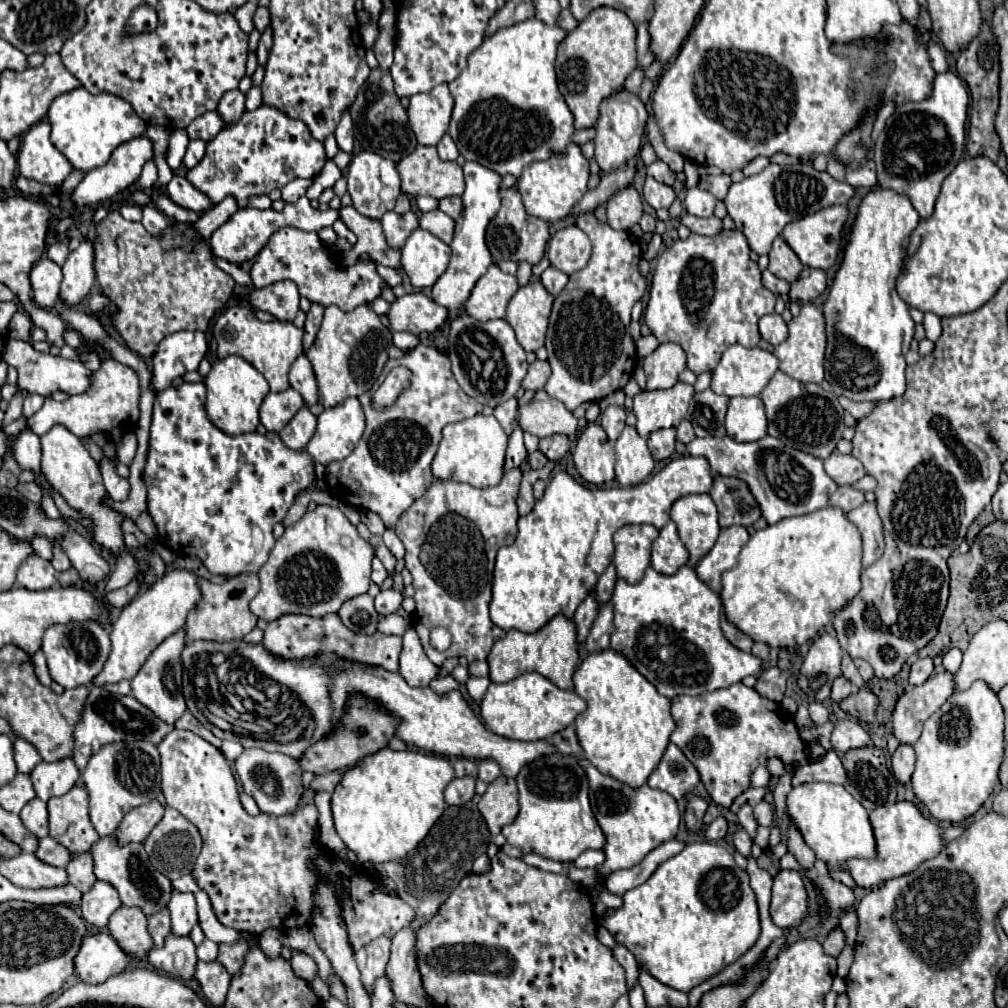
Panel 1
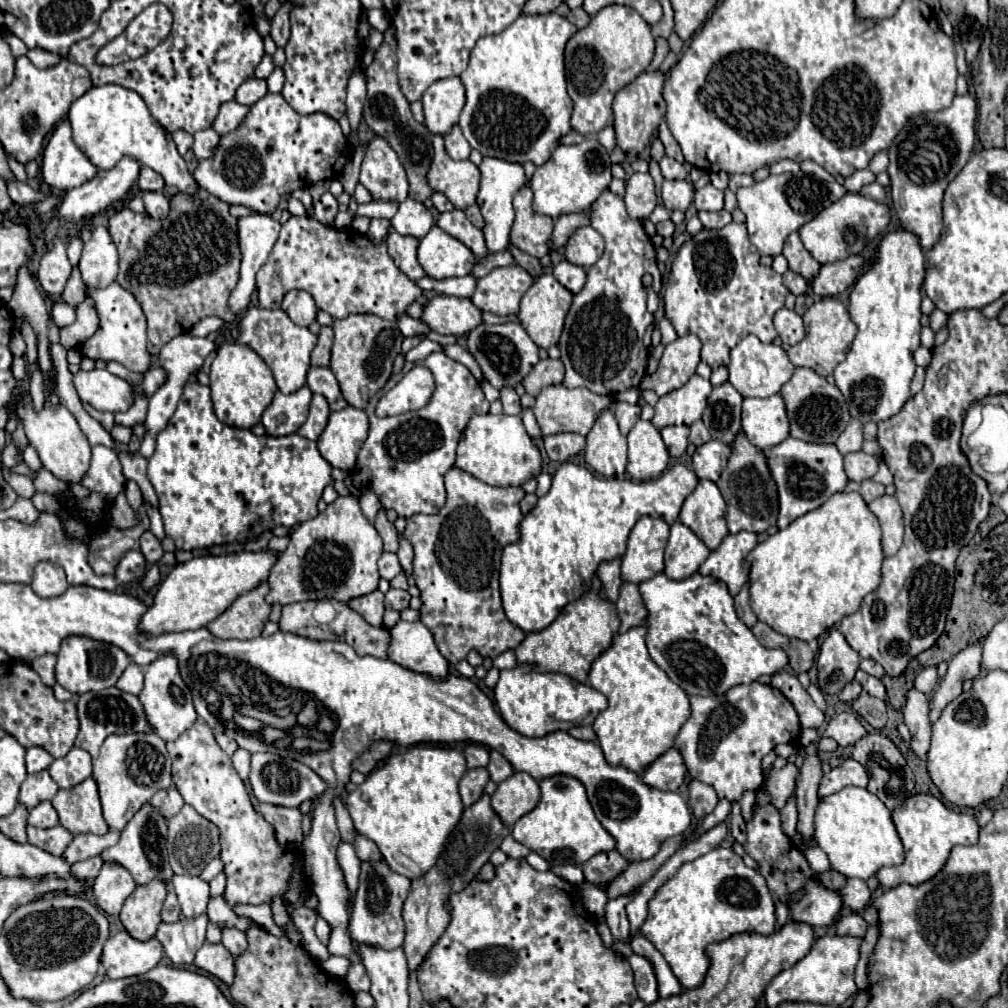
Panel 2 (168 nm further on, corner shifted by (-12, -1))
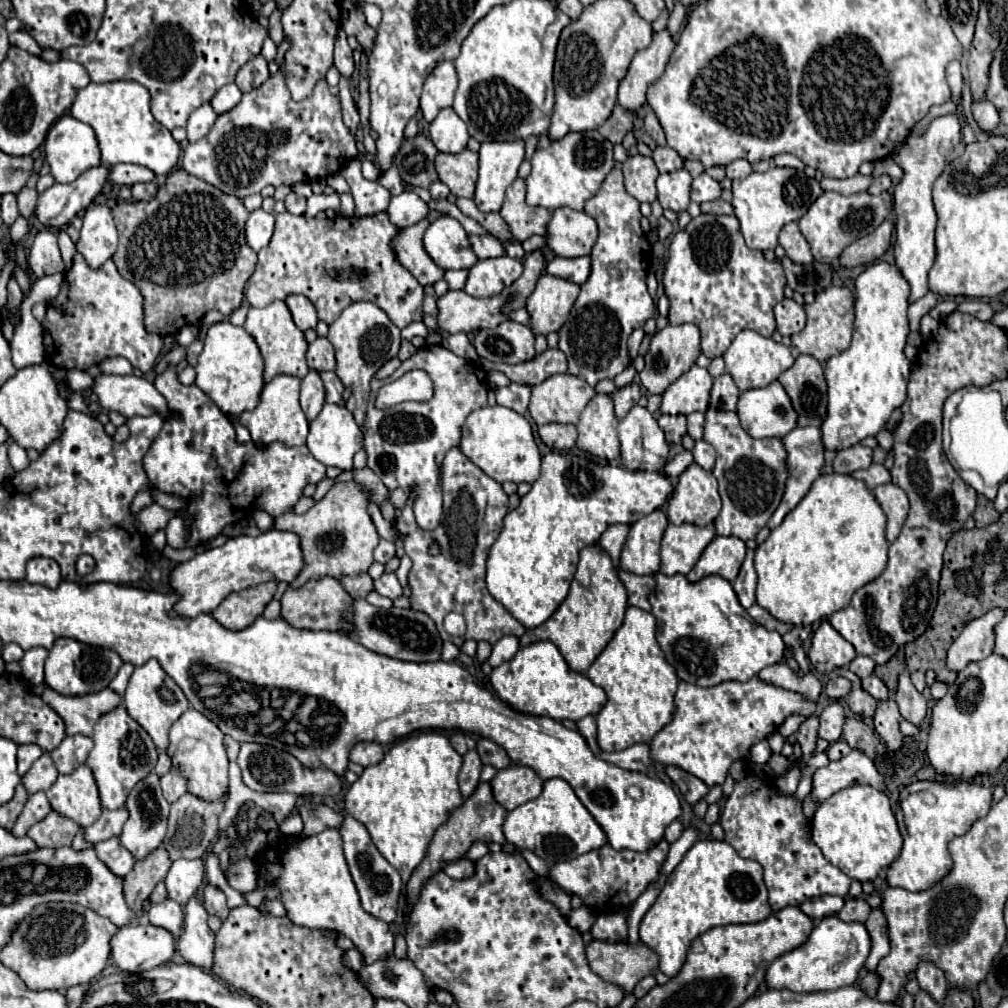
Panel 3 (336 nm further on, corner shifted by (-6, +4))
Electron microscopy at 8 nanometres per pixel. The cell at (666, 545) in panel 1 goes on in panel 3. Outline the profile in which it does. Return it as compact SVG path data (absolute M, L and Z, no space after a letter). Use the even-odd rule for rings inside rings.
M683 523L669 525L661 541L661 573L663 575L687 575L703 549L715 537L715 525L705 527Z

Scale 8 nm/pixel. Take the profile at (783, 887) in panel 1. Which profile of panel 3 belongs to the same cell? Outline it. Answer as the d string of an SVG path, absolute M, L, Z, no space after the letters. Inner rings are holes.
M821 895L815 899L809 899L801 905L801 911L807 913L811 919L823 919L829 915L837 915L837 911L843 907L843 899L837 895Z

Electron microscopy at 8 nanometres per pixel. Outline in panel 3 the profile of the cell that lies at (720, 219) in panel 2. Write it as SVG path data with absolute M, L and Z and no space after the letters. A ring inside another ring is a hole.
M715 199L715 201L709 201L709 203L701 203L701 211L703 213L711 213L711 215L733 215L731 203L727 203L723 199Z

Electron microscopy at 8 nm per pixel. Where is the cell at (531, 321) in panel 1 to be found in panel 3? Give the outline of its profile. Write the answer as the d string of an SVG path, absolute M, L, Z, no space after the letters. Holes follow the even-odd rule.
M543 273L527 303L527 311L533 321L533 333L547 335L551 331L559 331L567 321L577 295L577 283Z

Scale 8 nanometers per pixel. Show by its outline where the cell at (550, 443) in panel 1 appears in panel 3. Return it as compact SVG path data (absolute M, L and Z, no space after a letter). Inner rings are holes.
M547 423L541 425L539 437L543 443L555 451L569 451L577 441L577 429L575 425L561 425L561 423Z

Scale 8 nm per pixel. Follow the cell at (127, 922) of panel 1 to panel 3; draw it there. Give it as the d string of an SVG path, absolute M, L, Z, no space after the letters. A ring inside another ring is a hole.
M163 847L151 851L145 859L137 861L129 875L125 875L125 899L129 907L141 911L143 899L149 899L153 887L165 879L171 859Z

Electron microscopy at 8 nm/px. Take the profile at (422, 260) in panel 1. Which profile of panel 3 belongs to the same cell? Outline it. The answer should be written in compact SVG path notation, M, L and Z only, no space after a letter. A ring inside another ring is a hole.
M441 215L425 231L425 251L441 269L471 269L479 259L457 219Z

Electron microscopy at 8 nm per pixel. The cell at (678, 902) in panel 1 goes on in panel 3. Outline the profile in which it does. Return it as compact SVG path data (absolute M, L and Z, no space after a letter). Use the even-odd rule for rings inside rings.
M701 839L667 877L657 901L641 921L639 937L659 955L659 969L667 977L673 977L683 967L687 949L697 935L719 925L757 923L769 915L771 907L763 883L763 867L753 859L739 857L725 841Z

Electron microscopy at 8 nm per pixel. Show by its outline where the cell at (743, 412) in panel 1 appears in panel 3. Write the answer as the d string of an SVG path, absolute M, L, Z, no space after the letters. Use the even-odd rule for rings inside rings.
M773 381L767 387L761 389L749 389L743 391L737 403L737 415L741 419L741 427L751 435L751 437L783 437L791 429L797 427L797 413L791 405L789 395L785 393L783 385L779 381Z

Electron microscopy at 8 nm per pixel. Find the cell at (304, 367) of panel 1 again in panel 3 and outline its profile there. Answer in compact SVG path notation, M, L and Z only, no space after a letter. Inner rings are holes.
M321 373L321 379L323 379L323 385L325 385L325 401L327 403L337 403L337 405L343 405L343 383L341 379L335 375L335 373Z

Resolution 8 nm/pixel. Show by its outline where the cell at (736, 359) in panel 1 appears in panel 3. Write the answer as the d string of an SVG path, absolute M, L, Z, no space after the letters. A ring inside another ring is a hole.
M741 331L731 347L725 351L723 355L725 359L725 367L727 367L727 373L733 375L733 381L737 383L737 387L741 391L747 391L747 389L757 389L757 387L767 387L771 381L775 381L783 371L787 371L791 365L793 365L793 355L789 351L789 347L785 347L783 343L775 343L773 339L767 339L767 337L761 337L759 333L755 331Z

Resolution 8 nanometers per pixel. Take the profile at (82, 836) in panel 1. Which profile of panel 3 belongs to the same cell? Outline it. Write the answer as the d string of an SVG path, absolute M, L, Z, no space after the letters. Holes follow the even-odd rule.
M79 765L69 775L59 775L45 793L59 815L73 819L81 827L93 825L101 815L97 783L87 765Z

